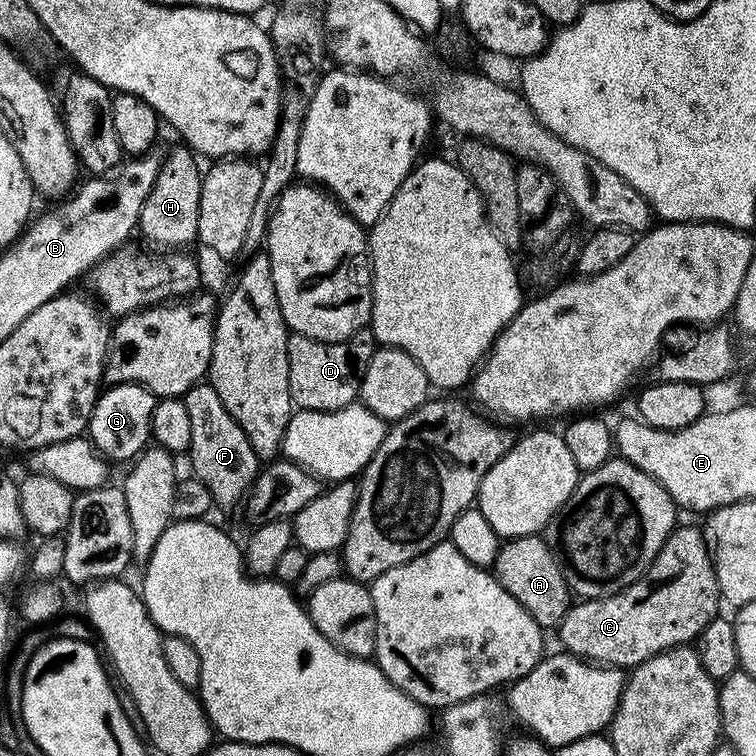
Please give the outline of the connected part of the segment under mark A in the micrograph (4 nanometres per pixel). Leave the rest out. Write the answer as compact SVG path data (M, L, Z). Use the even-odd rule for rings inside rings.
M540 534L505 539L494 565L496 580L504 587L506 594L518 598L520 605L530 614L530 618L534 618L534 622L538 622L542 630L556 630L574 603L574 592L564 572L565 565Z

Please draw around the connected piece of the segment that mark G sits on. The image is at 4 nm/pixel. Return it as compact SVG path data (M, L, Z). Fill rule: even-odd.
M113 384L105 387L96 397L96 405L88 419L87 439L92 441L96 451L109 462L135 461L149 447L156 402L157 397L152 395L152 391L141 384Z

